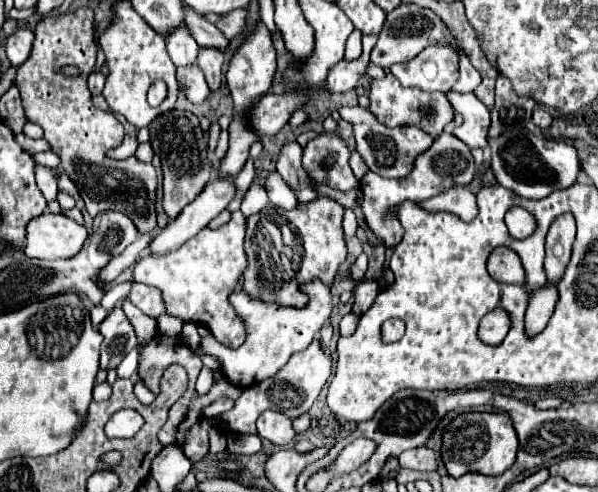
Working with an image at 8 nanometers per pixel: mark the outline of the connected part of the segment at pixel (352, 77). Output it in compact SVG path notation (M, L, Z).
M363 35L363 51L359 59L353 61L339 61L339 65L329 71L329 77L327 77L327 91L329 91L331 95L333 95L333 93L347 93L347 91L355 89L357 81L367 73L370 53L376 42L376 35Z

